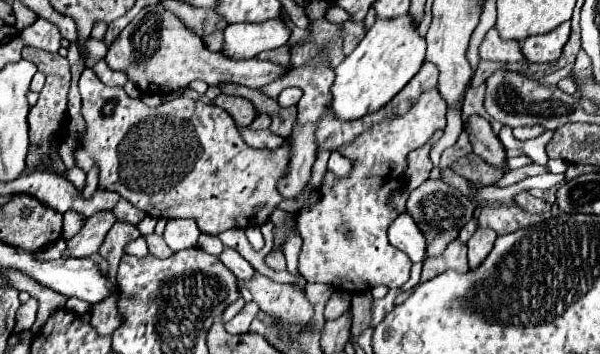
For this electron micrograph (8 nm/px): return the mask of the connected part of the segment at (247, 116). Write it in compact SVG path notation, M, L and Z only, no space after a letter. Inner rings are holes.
M219 94L215 100L213 100L215 106L219 108L225 108L229 112L229 116L235 120L237 128L243 128L243 126L249 126L253 122L253 118L257 116L255 114L255 108L251 106L251 102L247 102L245 98L237 98L237 96L225 96L225 94Z

